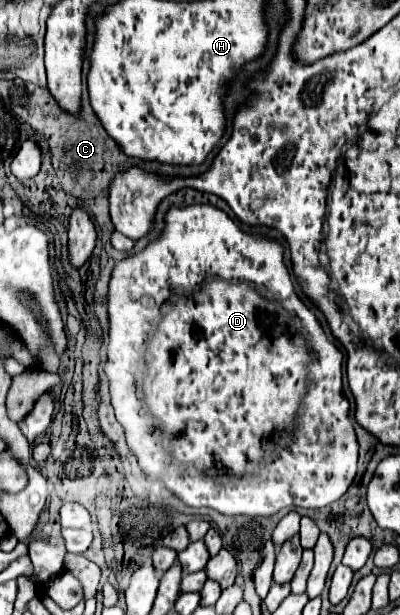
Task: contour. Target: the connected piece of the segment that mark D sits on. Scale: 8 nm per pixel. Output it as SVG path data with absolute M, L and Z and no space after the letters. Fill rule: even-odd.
M195 204L195 206L187 206L187 208L171 208L165 222L167 222L165 232L159 236L157 242L149 244L143 252L127 258L115 266L115 270L111 274L111 282L109 282L109 302L107 302L111 328L109 328L109 348L107 348L105 374L107 374L109 386L111 386L111 402L113 402L117 420L125 428L127 444L129 444L131 452L139 458L139 464L147 472L147 478L161 480L167 486L167 490L171 490L175 496L179 496L187 506L195 506L195 508L209 506L209 508L213 508L221 514L227 514L227 516L239 516L239 514L243 514L243 516L273 516L285 506L323 508L323 506L339 500L347 492L349 484L355 478L357 450L359 450L355 430L353 430L353 424L349 418L349 400L345 400L343 388L341 388L343 354L339 352L339 348L333 342L327 340L315 314L295 294L291 276L283 264L283 248L269 238L241 232L241 228L223 210L217 210L213 206ZM175 286L183 288L187 298L181 298L177 304L171 304L169 310L165 314L161 314L161 306L171 298ZM289 430L291 430L291 438L289 438L289 442L285 442L287 446L279 452L279 442L289 436Z

